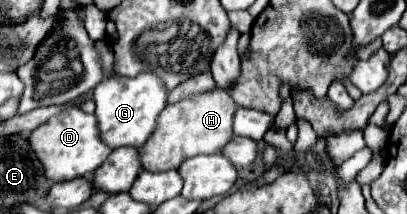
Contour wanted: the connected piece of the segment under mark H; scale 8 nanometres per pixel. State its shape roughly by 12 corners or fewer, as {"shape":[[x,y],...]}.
{"shape":[[222,90],[166,106],[142,168],[176,170],[220,152],[236,102]]}

